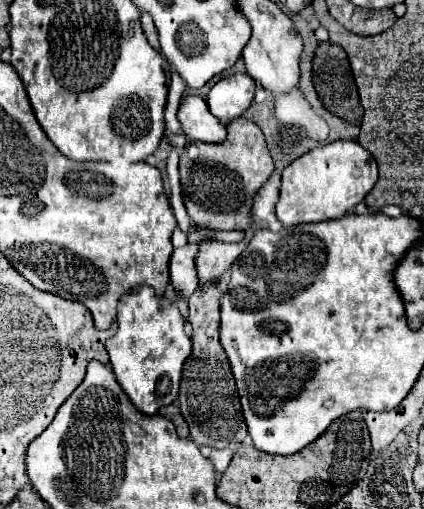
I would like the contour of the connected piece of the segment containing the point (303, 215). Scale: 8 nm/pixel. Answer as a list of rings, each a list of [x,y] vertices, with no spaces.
[[[355,140],[329,142],[299,156],[283,170],[275,214],[283,226],[341,218],[363,202],[365,194],[375,182],[377,164],[363,146],[359,146]]]

